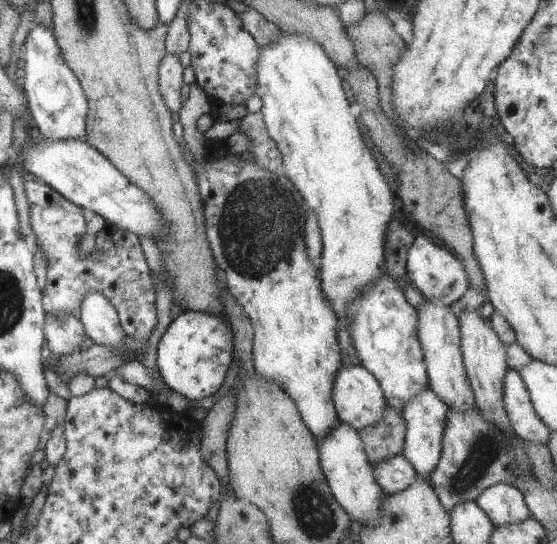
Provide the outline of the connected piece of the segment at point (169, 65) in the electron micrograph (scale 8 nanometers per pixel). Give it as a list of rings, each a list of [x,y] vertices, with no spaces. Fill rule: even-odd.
[[[166,54],[158,68],[159,89],[170,114],[178,114],[184,103],[180,96],[184,84],[184,68],[176,54]]]

